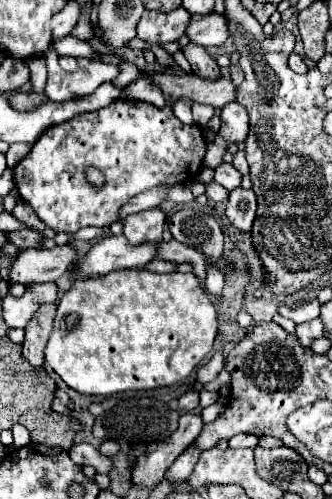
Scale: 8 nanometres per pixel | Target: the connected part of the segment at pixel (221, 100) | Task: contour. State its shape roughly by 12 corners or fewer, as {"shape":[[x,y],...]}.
{"shape":[[153,75],[165,101],[189,99],[213,107],[235,101],[231,79]]}

